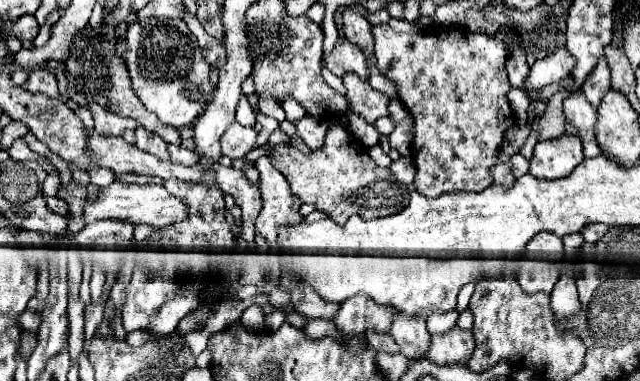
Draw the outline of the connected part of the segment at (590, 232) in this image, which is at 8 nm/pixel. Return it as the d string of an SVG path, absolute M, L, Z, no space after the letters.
M592 224L592 226L586 226L584 230L582 230L582 236L584 236L584 240L586 242L590 242L590 244L596 244L606 232L608 232L610 228L608 226L600 226L600 224Z

